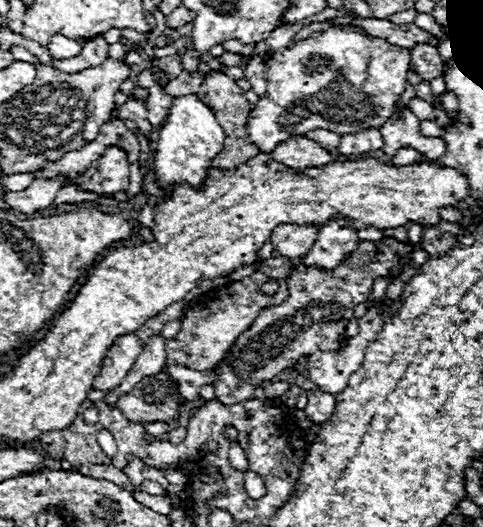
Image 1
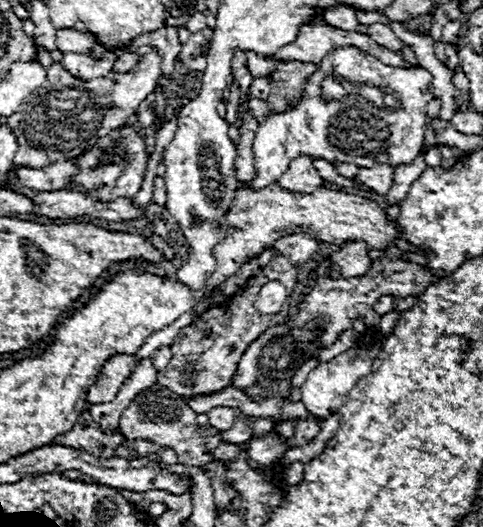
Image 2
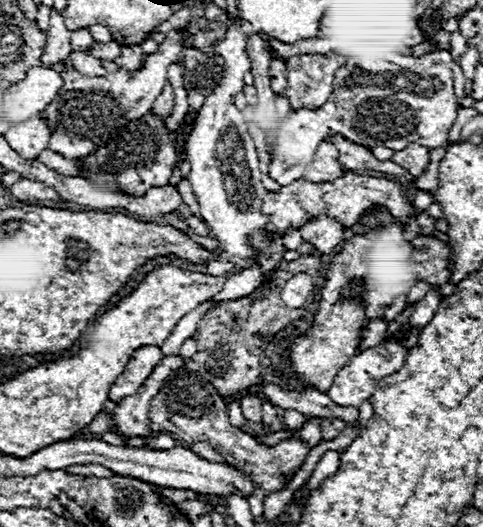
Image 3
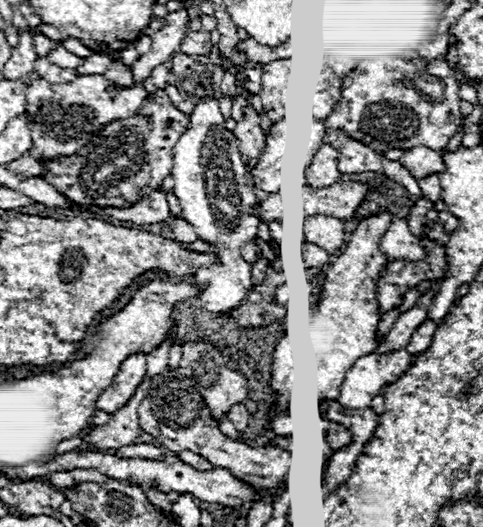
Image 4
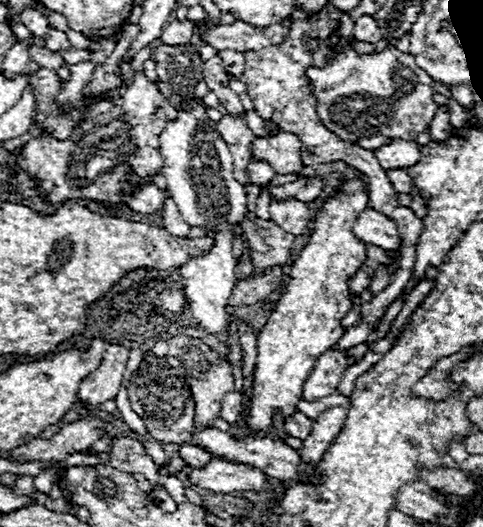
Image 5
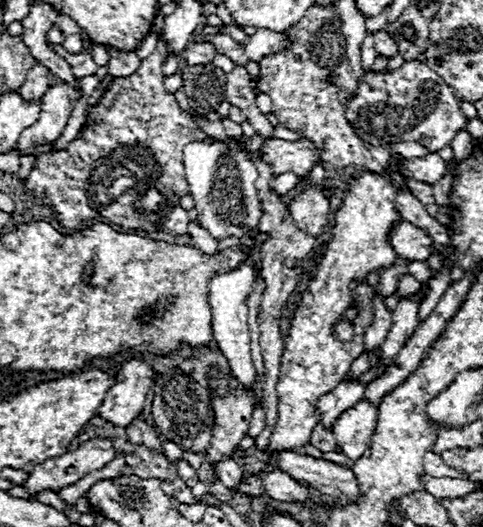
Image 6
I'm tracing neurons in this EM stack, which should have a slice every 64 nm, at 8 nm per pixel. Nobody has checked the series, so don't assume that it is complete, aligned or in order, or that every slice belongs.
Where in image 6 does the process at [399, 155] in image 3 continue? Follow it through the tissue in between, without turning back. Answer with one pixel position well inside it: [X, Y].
[430, 171]

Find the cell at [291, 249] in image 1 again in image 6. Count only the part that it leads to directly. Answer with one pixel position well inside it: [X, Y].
[311, 208]

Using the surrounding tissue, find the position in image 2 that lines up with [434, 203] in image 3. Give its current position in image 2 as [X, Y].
[400, 225]

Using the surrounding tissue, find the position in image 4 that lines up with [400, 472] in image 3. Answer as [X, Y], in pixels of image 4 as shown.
[408, 473]

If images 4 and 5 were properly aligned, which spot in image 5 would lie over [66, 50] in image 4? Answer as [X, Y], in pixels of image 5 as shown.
[66, 36]

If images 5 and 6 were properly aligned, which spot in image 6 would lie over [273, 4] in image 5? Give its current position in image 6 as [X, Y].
[293, 12]

